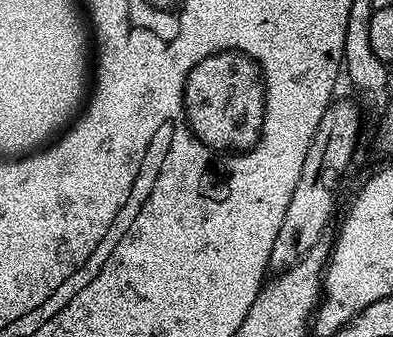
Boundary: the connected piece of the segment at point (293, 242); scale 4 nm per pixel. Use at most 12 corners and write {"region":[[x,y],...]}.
{"region":[[334,100],[311,139],[271,247],[290,269],[322,244],[361,133]]}

